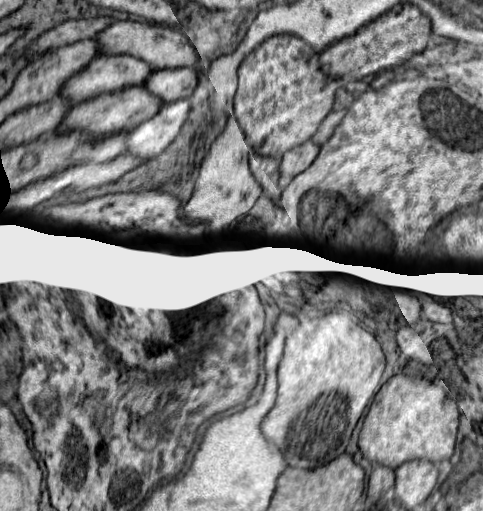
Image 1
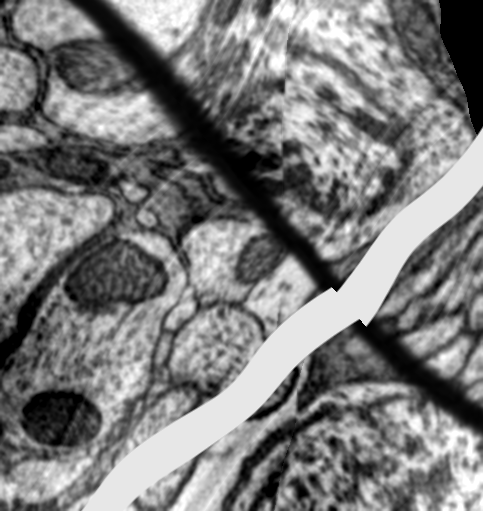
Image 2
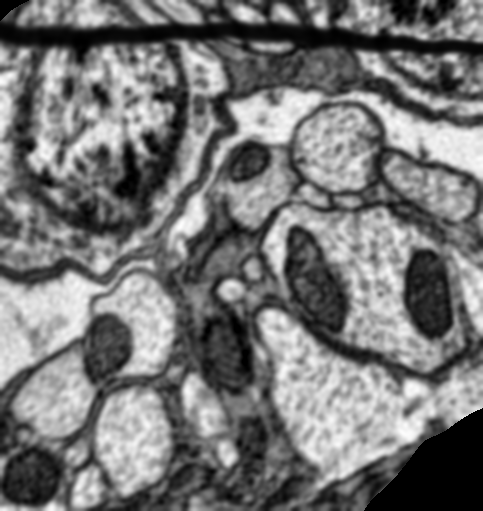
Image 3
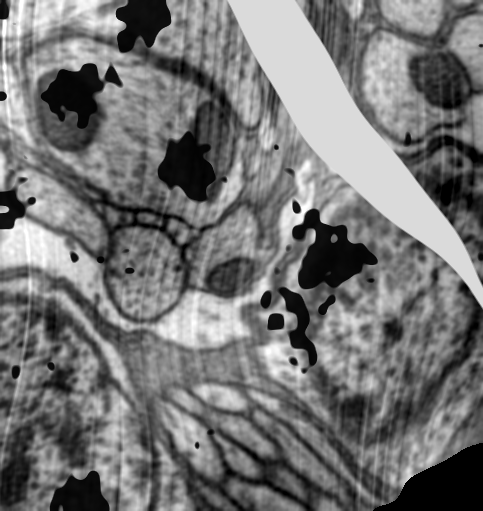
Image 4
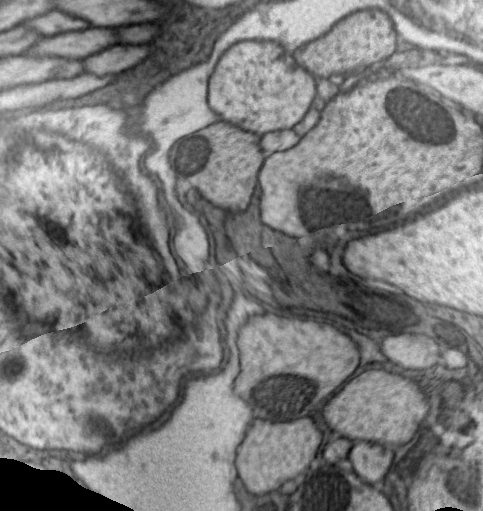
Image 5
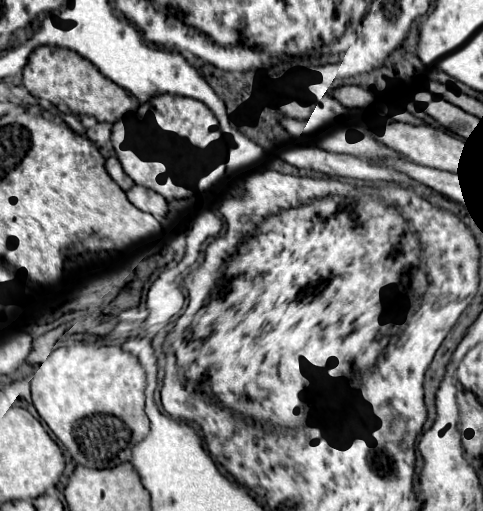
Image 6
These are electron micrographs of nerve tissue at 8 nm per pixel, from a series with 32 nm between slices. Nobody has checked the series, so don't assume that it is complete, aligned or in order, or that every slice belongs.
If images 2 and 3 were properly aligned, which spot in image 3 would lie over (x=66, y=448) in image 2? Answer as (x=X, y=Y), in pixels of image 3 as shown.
(x=449, y=284)

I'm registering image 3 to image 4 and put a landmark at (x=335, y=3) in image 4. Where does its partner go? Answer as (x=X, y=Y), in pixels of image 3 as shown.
(x=224, y=391)

